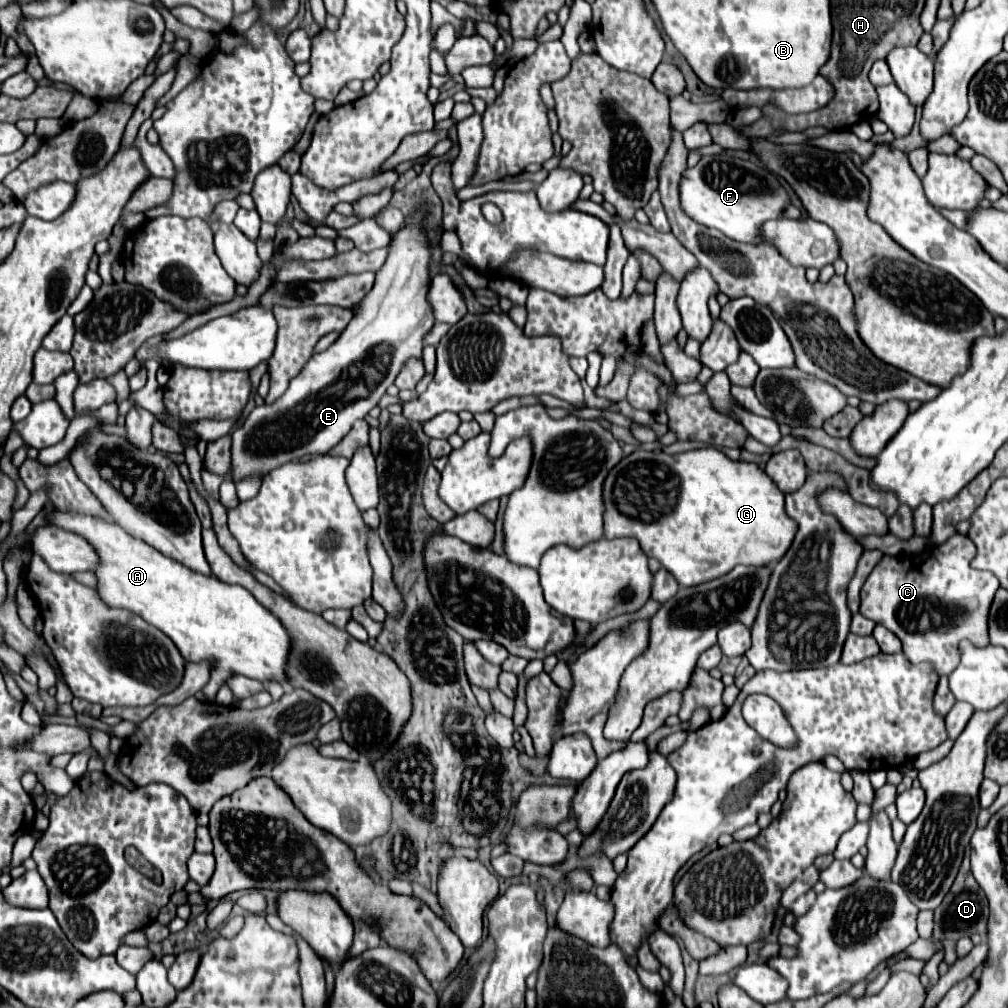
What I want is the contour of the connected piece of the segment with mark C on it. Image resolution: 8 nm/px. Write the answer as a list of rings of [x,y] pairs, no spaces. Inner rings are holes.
[[[955,534],[945,540],[941,546],[931,546],[923,552],[923,556],[883,556],[879,564],[869,574],[863,590],[861,590],[861,614],[869,620],[885,626],[903,642],[903,654],[919,664],[929,662],[939,676],[949,674],[959,664],[959,642],[971,640],[975,646],[989,644],[989,608],[993,596],[999,588],[999,580],[991,572],[973,570],[969,562],[973,560],[975,546],[967,536]]]

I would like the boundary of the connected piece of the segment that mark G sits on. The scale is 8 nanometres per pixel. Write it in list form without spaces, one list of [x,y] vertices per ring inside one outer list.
[[[701,448],[701,450],[691,450],[691,452],[683,452],[683,454],[675,454],[669,456],[665,452],[645,452],[645,450],[637,450],[629,456],[625,456],[607,476],[605,484],[603,484],[603,502],[605,502],[605,538],[625,538],[625,536],[635,536],[643,548],[643,552],[647,556],[653,556],[661,562],[663,568],[667,568],[675,580],[679,582],[679,586],[697,586],[703,582],[709,582],[713,578],[721,578],[725,576],[729,570],[733,570],[735,566],[743,564],[743,566],[771,566],[775,562],[779,562],[785,552],[789,550],[795,532],[797,532],[797,522],[793,522],[793,518],[787,516],[785,512],[785,494],[777,488],[777,484],[765,474],[765,470],[761,470],[757,464],[753,462],[733,462],[731,458],[727,458],[721,450],[717,448]]]

